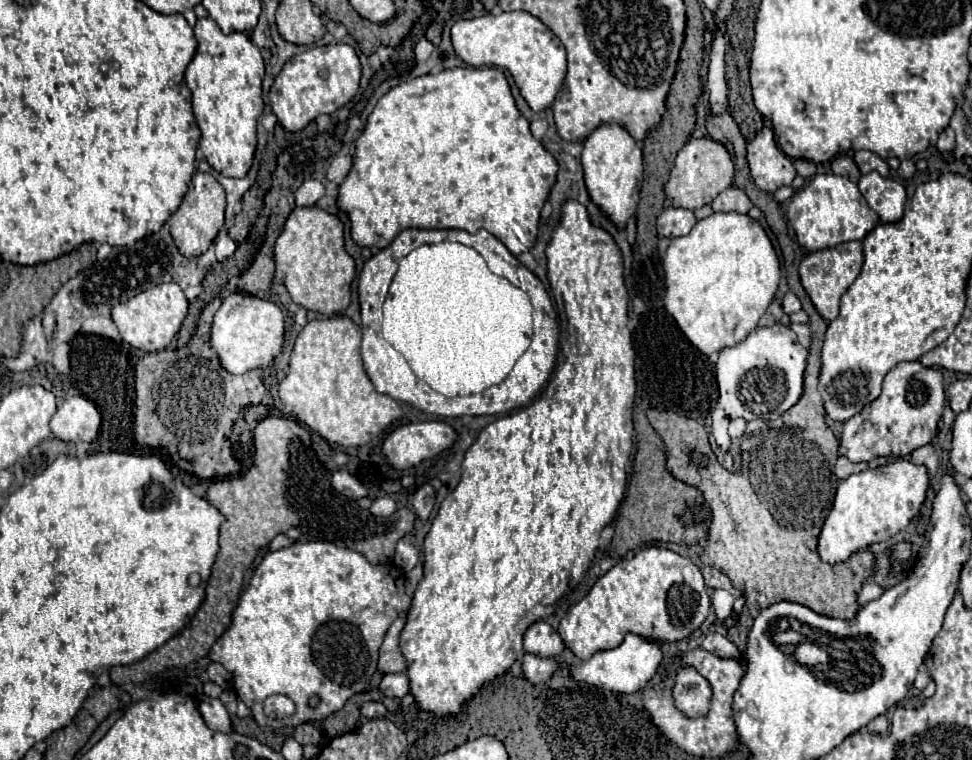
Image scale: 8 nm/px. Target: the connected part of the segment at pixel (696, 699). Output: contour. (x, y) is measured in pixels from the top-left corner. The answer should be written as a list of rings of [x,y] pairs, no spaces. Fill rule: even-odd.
[[[683,668],[675,678],[673,698],[677,708],[687,716],[705,716],[711,700],[711,686],[693,668]]]

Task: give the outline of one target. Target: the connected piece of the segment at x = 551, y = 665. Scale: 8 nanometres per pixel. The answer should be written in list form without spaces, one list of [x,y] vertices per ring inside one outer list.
[[[523,654],[519,662],[521,662],[521,670],[523,670],[525,678],[531,684],[545,682],[559,666],[557,660],[553,660],[553,658],[539,658],[535,654]]]

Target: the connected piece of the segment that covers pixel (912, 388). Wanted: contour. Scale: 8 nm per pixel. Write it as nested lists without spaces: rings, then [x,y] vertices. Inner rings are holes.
[[[903,362],[883,380],[883,392],[859,414],[843,424],[839,454],[851,462],[869,462],[873,458],[905,458],[913,450],[933,442],[945,408],[943,376],[921,362]]]

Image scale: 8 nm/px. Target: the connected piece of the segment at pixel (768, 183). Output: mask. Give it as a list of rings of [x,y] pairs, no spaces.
[[[769,128],[759,130],[757,136],[747,144],[747,160],[753,182],[769,194],[781,186],[789,186],[797,176],[791,158],[777,148]]]

